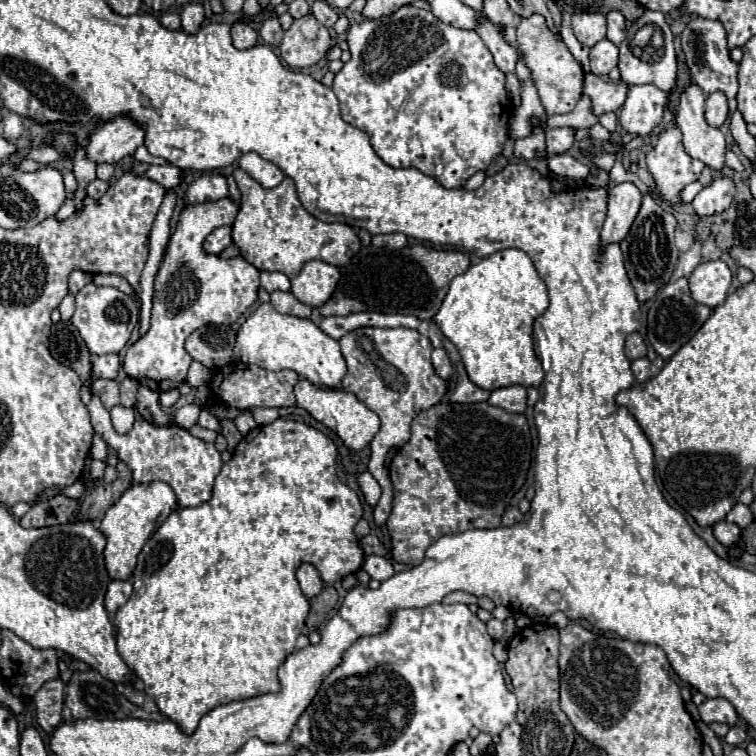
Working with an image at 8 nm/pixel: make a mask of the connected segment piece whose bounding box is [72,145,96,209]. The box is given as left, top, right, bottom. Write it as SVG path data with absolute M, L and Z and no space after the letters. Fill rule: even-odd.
M84 145L76 151L76 157L74 157L74 165L72 165L72 171L76 175L76 181L78 181L78 189L76 189L76 209L80 209L82 205L82 199L86 197L86 185L90 181L96 179L96 163L88 161L86 155L84 155ZM80 203L80 205L78 205Z

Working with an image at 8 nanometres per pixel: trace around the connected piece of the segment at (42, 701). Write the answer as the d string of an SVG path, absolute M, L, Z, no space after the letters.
M60 679L46 681L42 689L34 695L36 721L46 733L52 733L62 723L62 705L64 705L64 683Z

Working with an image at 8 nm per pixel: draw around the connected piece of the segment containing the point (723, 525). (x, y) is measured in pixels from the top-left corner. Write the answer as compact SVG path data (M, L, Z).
M718 521L714 525L714 537L722 543L722 545L732 545L740 539L740 527L734 523L726 523L726 521Z

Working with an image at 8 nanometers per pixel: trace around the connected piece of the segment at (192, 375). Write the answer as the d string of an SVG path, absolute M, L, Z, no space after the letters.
M196 361L190 365L188 377L186 377L186 381L188 381L190 387L200 387L200 385L208 383L210 379L212 379L212 371L208 367L204 367L202 363L196 363Z

